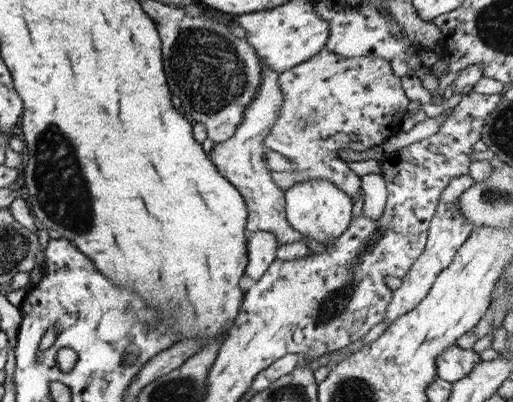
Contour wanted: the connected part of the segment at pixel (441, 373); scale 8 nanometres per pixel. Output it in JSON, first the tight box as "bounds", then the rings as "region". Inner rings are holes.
{"bounds":[436,343,480,383],"region":[[[455,343],[442,350],[436,358],[436,376],[450,383],[465,378],[480,360],[479,353]]]}

